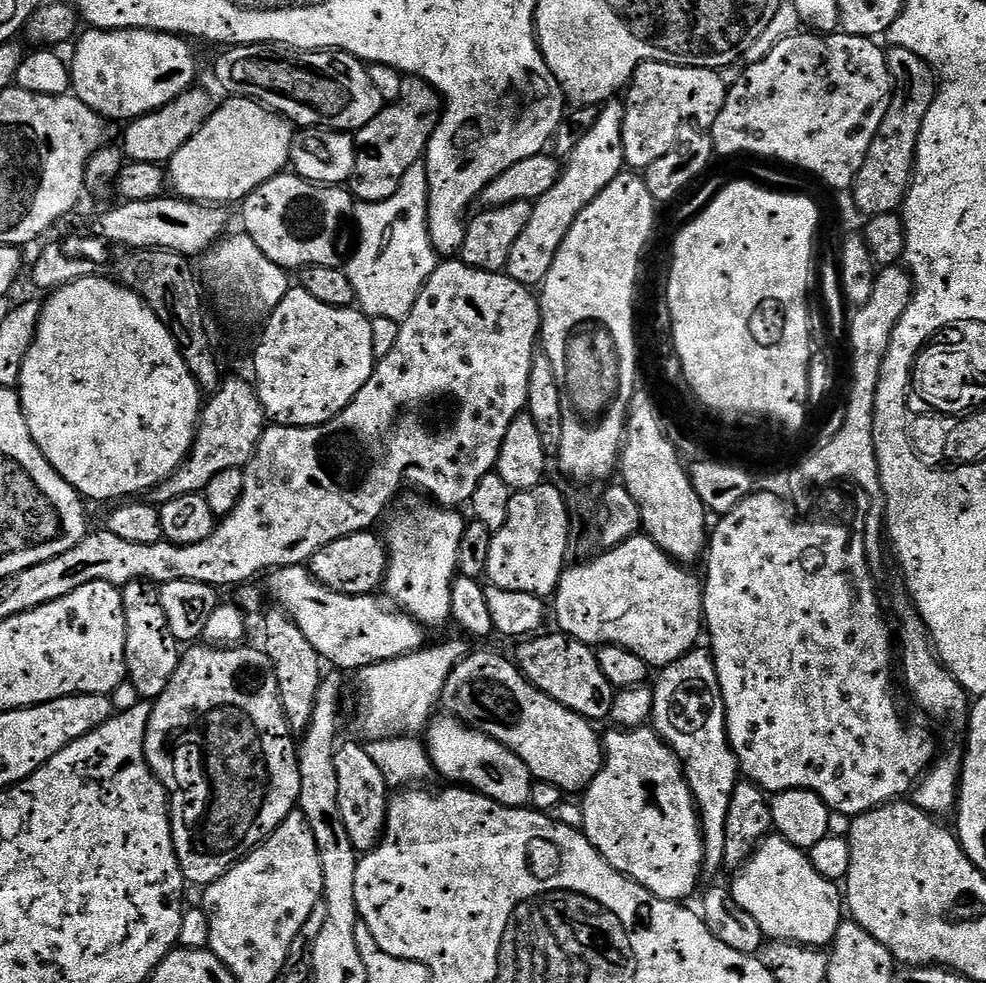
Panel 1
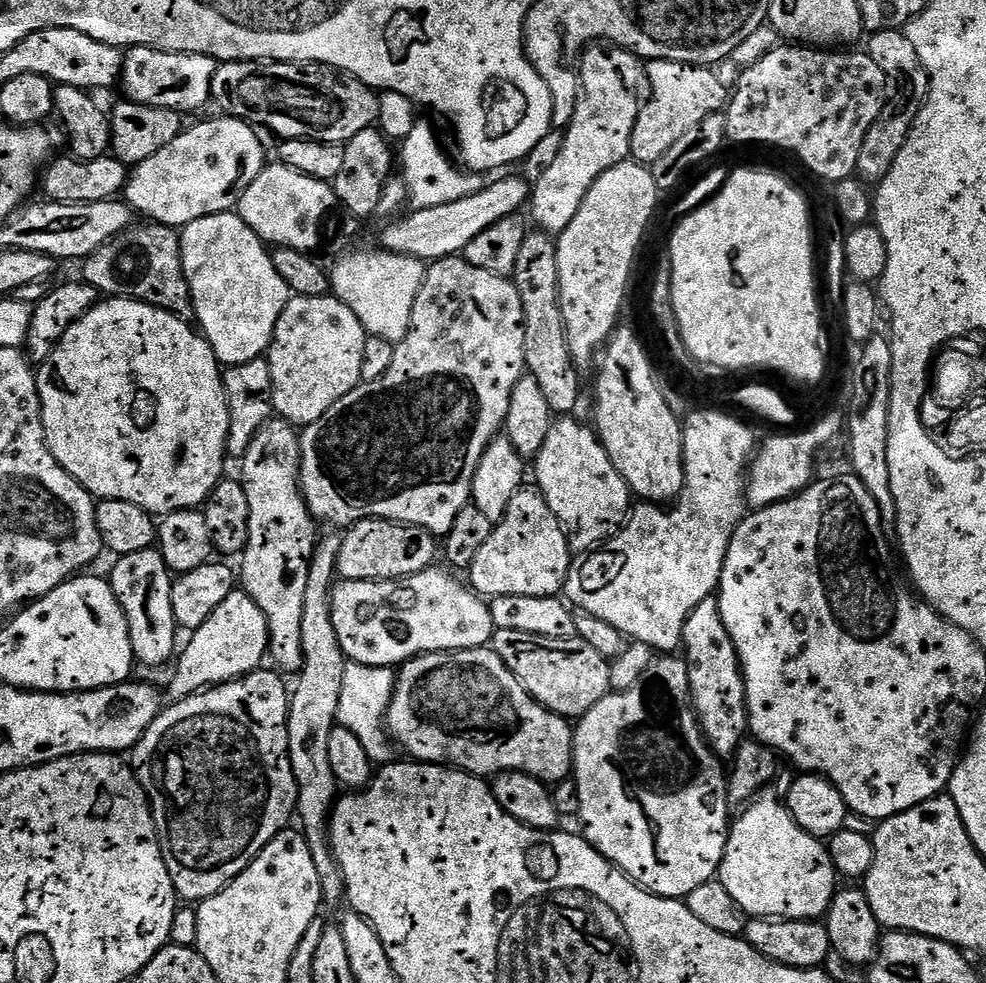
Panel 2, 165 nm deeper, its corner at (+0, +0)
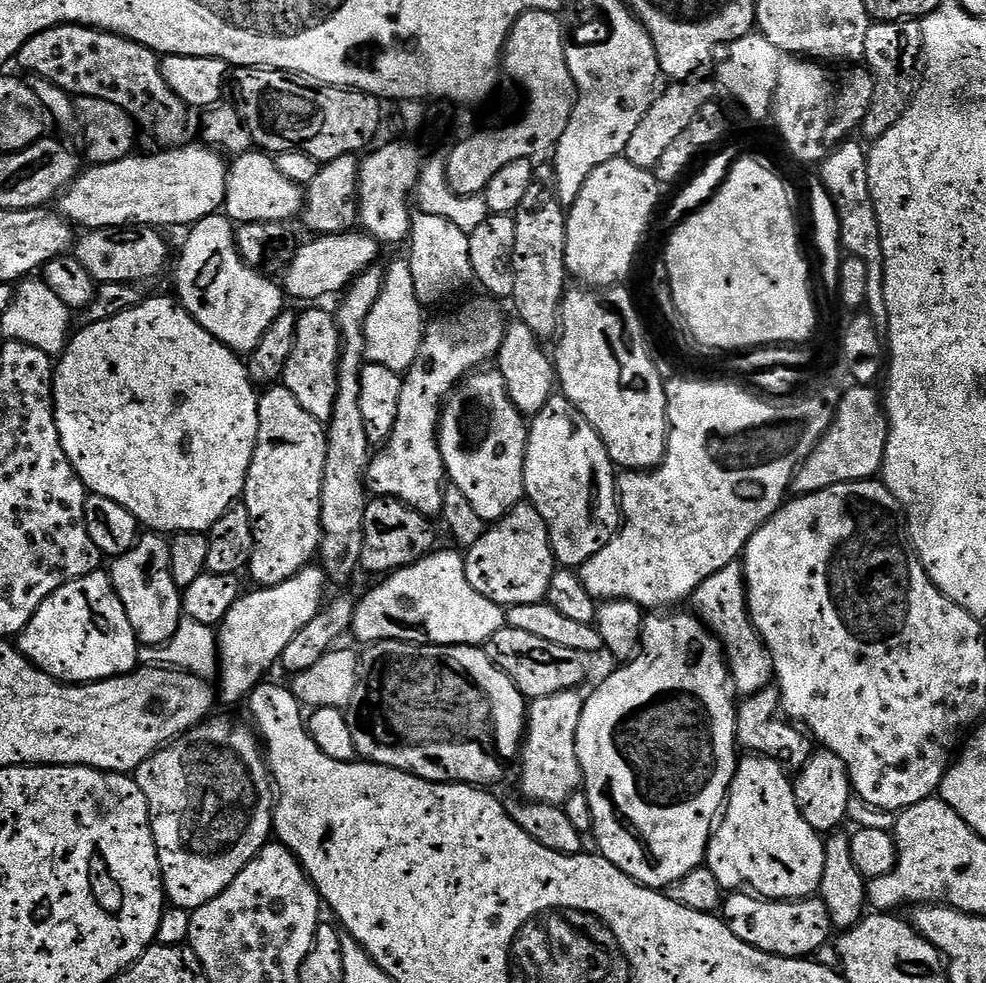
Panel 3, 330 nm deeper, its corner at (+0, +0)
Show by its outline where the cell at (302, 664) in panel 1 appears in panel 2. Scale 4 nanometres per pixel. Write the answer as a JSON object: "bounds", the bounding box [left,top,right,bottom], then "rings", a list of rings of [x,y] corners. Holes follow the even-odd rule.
{"bounds":[238,418,318,673],"rings":[[[279,418],[267,420],[258,430],[254,442],[250,442],[248,452],[242,458],[244,464],[238,473],[238,479],[246,490],[246,499],[250,502],[250,534],[248,544],[239,557],[238,580],[242,591],[257,604],[265,615],[269,626],[269,644],[267,655],[273,660],[281,673],[299,673],[304,665],[302,654],[302,606],[306,595],[306,578],[310,578],[310,562],[316,553],[318,535],[317,521],[300,492],[300,437],[297,429],[288,421]]]}

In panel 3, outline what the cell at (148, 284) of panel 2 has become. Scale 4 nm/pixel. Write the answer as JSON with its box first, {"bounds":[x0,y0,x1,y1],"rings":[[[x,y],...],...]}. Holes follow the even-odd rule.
{"bounds":[74,226,168,285],"rings":[[[121,226],[94,228],[85,231],[84,237],[74,244],[74,255],[92,275],[97,285],[139,284],[152,280],[168,264],[168,244],[152,226]]]}

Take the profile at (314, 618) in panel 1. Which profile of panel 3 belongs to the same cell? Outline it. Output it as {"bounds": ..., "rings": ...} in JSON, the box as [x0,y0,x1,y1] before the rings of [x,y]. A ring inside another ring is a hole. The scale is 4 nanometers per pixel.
{"bounds":[351,551,506,646],"rings":[[[433,551],[416,564],[391,573],[377,588],[372,588],[356,601],[351,635],[361,640],[361,645],[377,644],[379,640],[404,640],[407,644],[471,644],[483,646],[494,633],[506,624],[506,612],[501,605],[478,594],[466,578],[464,556],[459,551]]]}

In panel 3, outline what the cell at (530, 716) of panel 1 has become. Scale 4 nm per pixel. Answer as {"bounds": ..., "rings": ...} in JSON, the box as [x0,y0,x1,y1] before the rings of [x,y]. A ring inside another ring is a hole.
{"bounds":[346,640,528,786],"rings":[[[379,640],[377,644],[369,644],[359,653],[361,673],[366,679],[356,681],[356,693],[348,703],[346,715],[350,722],[350,735],[354,738],[357,757],[370,764],[390,766],[394,770],[408,772],[423,780],[435,784],[470,784],[473,786],[492,786],[500,780],[500,775],[508,768],[508,763],[519,757],[524,743],[528,710],[526,697],[510,682],[510,678],[485,654],[483,647],[471,644],[407,644],[404,640]]]}

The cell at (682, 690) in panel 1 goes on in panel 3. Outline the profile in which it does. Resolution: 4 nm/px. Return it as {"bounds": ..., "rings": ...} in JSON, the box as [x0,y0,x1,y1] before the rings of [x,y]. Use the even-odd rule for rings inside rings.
{"bounds":[690,560,776,697],"rings":[[[740,560],[710,574],[710,578],[706,578],[706,582],[692,592],[690,608],[723,645],[732,687],[741,697],[758,694],[773,683],[776,675],[774,658],[750,618],[748,590],[744,587],[744,565]]]}

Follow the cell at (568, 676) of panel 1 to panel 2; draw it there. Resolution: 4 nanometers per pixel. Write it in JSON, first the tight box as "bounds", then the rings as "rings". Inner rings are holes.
{"bounds":[490,628,610,716],"rings":[[[497,628],[492,633],[490,647],[500,655],[510,674],[514,674],[518,682],[522,682],[525,690],[542,707],[559,716],[585,716],[595,704],[602,702],[602,698],[610,691],[610,661],[602,658],[598,650],[586,646],[586,642],[579,638],[542,638],[534,634],[522,634],[522,630]]]}

